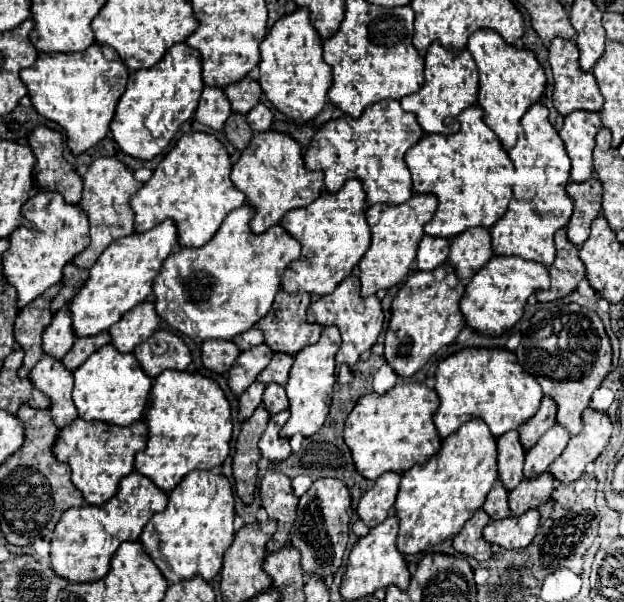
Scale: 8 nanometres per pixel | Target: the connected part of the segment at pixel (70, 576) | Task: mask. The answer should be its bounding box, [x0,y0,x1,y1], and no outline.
[51,472,167,582]

